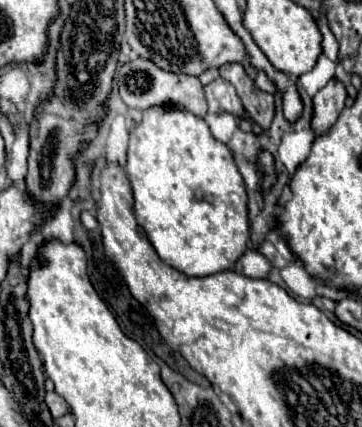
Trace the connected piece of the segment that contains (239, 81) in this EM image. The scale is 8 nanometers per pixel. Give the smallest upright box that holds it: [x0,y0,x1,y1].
[219,64,275,128]

